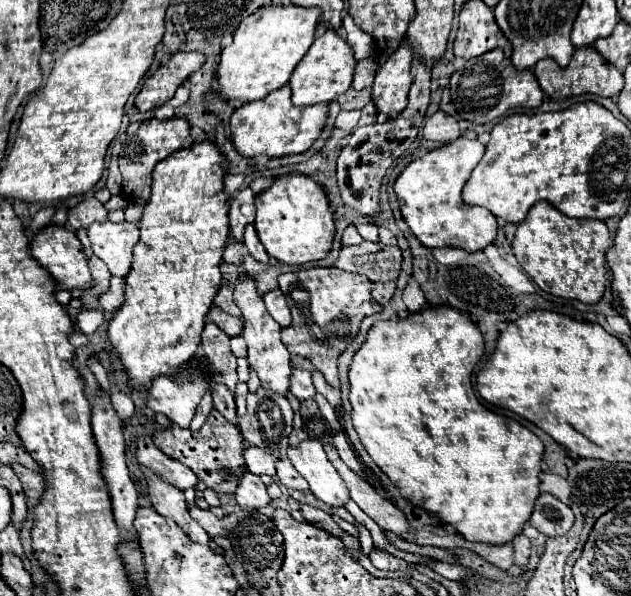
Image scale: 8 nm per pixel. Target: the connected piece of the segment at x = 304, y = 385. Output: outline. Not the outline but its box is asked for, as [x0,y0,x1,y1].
[289,369,315,401]

